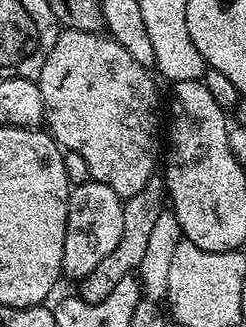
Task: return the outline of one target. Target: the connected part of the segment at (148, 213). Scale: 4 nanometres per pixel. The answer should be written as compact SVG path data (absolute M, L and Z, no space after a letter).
M158 177L150 179L148 185L144 185L144 189L140 189L140 193L136 193L131 199L123 202L124 233L120 233L120 242L117 243L116 249L112 249L112 253L108 253L108 257L104 257L104 261L100 261L100 265L96 265L96 269L92 269L92 273L88 273L88 277L84 277L77 284L77 294L84 302L104 301L104 297L108 297L108 293L112 293L112 289L116 289L117 283L124 281L124 277L137 272L140 261L144 258L153 225L159 219L160 213L167 210L167 207L166 184Z

